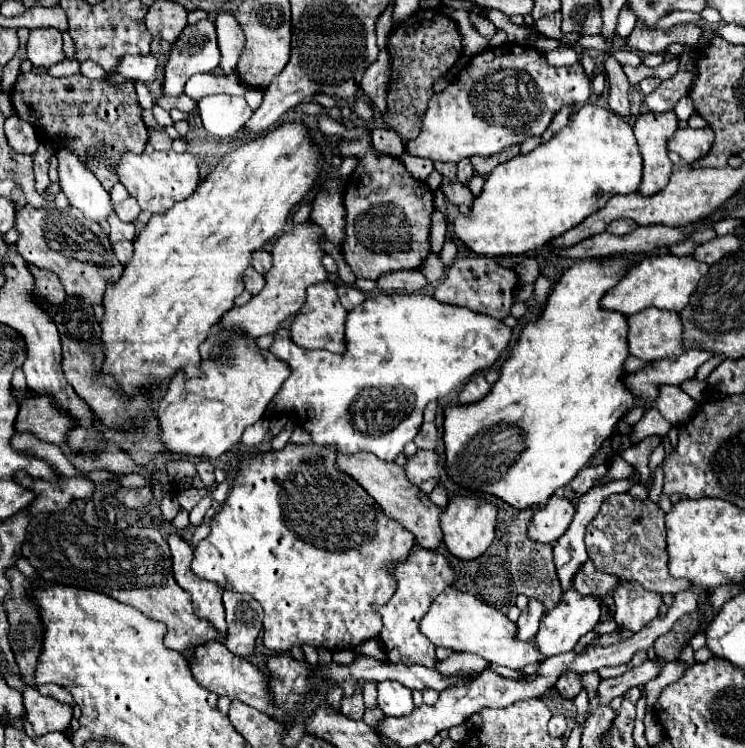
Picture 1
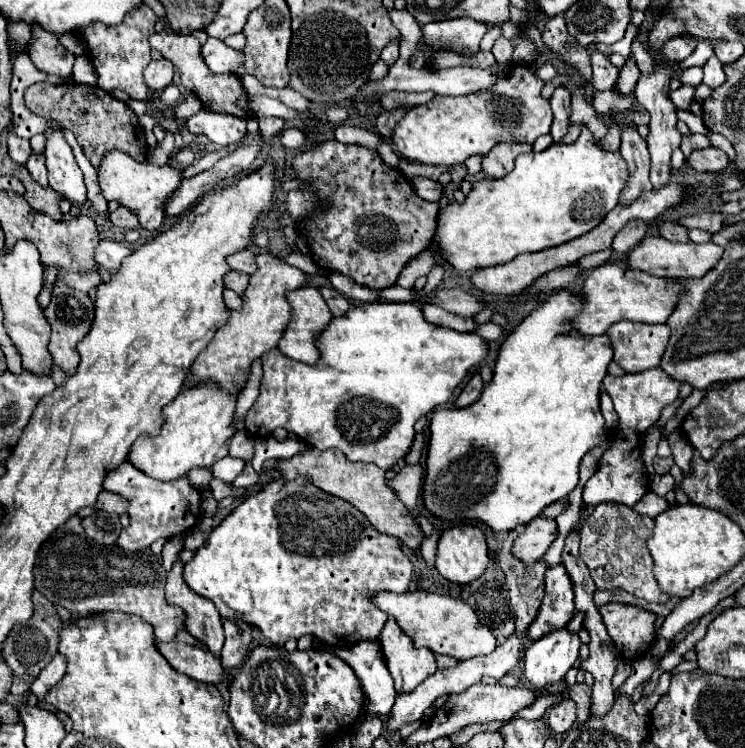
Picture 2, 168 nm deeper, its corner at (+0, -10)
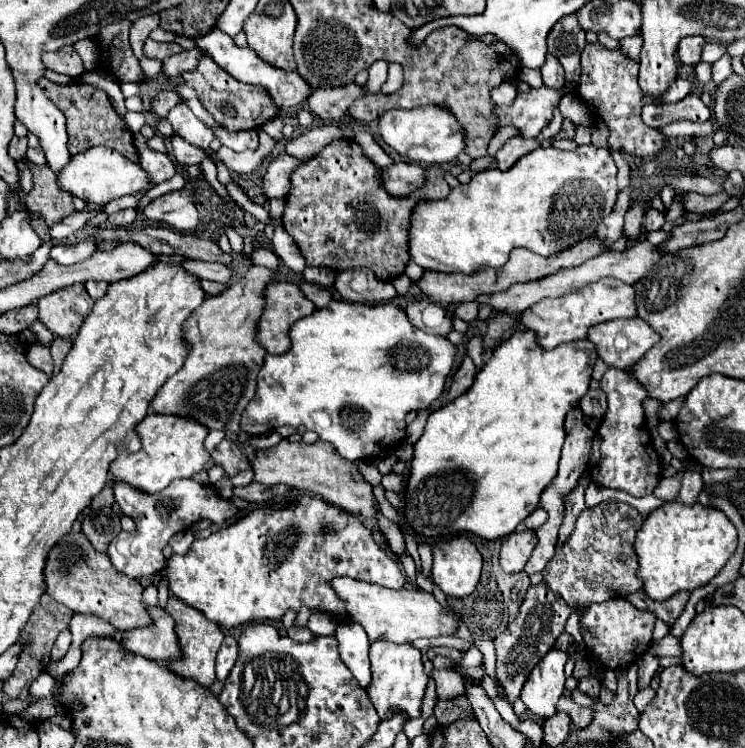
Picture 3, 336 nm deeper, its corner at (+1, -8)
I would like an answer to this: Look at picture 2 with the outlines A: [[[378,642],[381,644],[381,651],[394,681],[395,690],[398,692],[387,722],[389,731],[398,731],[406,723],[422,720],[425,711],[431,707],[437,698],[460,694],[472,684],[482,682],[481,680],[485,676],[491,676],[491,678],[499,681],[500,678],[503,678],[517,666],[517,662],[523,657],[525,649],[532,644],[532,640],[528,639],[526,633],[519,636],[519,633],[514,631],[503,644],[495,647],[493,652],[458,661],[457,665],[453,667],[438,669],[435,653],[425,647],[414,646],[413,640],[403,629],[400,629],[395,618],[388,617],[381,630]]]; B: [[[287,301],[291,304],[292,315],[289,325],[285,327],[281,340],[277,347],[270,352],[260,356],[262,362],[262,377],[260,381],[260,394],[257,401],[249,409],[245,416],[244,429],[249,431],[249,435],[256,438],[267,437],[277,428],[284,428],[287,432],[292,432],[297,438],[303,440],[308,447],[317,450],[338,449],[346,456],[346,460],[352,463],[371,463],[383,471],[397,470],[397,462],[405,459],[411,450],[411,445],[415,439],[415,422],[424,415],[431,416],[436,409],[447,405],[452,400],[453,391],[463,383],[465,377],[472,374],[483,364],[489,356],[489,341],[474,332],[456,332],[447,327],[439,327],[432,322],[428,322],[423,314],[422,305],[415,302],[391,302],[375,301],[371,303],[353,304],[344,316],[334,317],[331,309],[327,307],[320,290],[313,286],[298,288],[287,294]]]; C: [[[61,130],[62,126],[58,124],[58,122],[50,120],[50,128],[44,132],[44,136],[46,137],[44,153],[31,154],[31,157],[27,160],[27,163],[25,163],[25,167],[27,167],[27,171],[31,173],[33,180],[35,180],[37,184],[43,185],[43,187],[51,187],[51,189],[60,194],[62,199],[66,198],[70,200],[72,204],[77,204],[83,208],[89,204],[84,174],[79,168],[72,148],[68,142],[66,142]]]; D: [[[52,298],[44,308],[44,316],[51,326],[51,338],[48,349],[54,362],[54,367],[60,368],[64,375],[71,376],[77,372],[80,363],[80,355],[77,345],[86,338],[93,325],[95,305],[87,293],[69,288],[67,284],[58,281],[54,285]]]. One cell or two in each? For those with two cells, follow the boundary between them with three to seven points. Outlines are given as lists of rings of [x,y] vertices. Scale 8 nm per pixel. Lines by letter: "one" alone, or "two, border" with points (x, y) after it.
A: two, border (438, 669), (411, 691), (398, 693)
B: two, border (333, 316), (316, 338), (316, 347), (320, 355), (313, 364), (288, 357), (275, 347)
C: two, border (44, 153), (46, 170), (48, 186)
D: one

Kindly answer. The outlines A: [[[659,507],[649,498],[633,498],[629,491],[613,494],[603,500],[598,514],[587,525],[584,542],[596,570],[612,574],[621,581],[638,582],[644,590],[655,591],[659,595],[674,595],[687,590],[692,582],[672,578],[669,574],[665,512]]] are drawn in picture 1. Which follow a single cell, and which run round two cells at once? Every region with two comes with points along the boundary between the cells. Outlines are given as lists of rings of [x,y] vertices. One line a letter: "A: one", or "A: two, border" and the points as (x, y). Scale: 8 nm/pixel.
A: one

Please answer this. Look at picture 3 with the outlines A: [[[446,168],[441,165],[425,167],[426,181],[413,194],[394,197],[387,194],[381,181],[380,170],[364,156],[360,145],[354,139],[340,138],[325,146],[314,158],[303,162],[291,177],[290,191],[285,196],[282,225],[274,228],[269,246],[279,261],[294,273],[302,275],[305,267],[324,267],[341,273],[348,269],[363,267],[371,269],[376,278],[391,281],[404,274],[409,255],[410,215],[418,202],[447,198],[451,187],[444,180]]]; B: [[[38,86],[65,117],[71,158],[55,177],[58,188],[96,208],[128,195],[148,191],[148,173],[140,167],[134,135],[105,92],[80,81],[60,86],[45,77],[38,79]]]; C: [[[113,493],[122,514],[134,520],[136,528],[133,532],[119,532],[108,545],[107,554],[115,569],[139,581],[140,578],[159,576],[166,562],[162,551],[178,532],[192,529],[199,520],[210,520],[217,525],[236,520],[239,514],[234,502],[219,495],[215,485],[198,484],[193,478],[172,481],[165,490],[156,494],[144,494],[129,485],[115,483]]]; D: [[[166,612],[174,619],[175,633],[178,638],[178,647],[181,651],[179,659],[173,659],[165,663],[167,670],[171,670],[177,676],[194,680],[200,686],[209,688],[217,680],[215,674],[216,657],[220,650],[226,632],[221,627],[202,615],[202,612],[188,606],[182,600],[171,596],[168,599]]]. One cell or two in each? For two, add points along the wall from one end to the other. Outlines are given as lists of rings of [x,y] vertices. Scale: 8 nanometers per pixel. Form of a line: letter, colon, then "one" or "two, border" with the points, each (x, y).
A: two, border (280, 225), (297, 245), (306, 266)
B: two, border (71, 155), (92, 146), (106, 145), (131, 161), (138, 163)
C: one
D: one

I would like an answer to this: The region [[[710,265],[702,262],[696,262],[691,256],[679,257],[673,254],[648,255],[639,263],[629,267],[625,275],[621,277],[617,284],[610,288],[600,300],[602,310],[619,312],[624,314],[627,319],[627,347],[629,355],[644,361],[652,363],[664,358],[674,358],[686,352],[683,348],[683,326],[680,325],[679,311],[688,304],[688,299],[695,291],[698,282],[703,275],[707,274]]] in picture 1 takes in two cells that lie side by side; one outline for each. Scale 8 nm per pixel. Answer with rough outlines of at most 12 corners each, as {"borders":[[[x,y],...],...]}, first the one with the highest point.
{"borders":[[[648,255],[600,300],[625,316],[679,313],[710,265]],[[678,313],[626,316],[629,355],[652,363],[683,348]]]}

